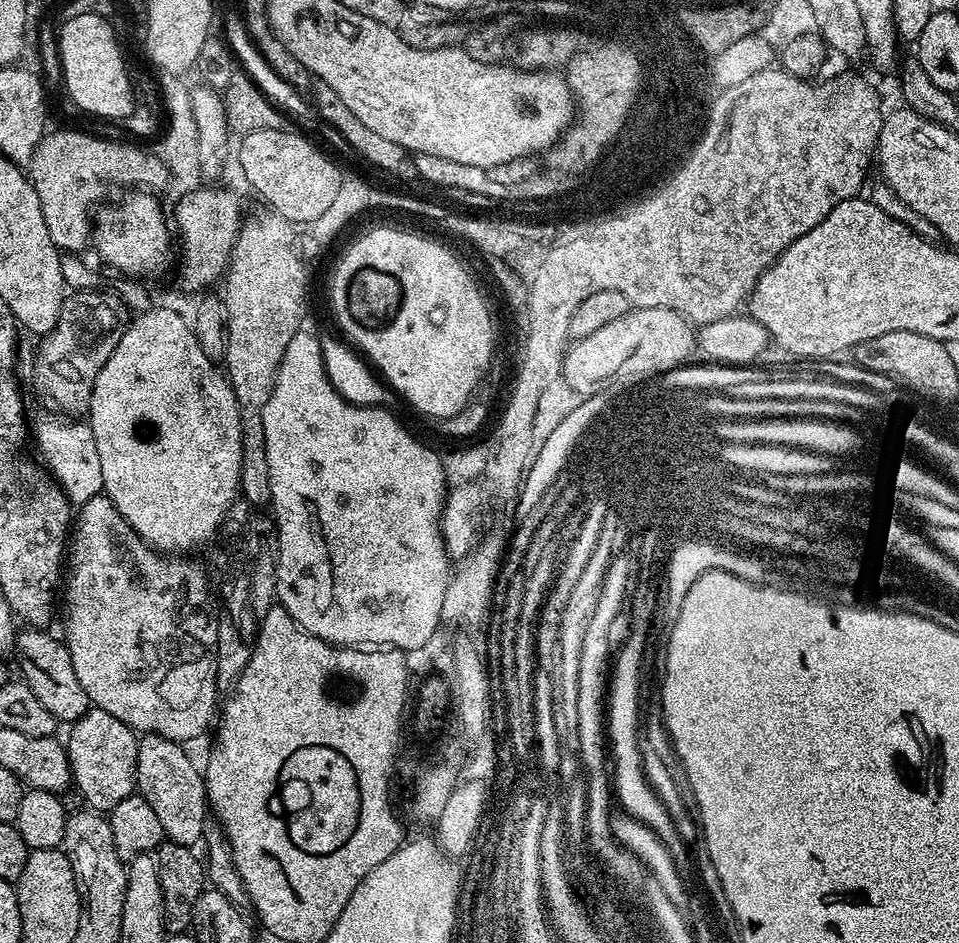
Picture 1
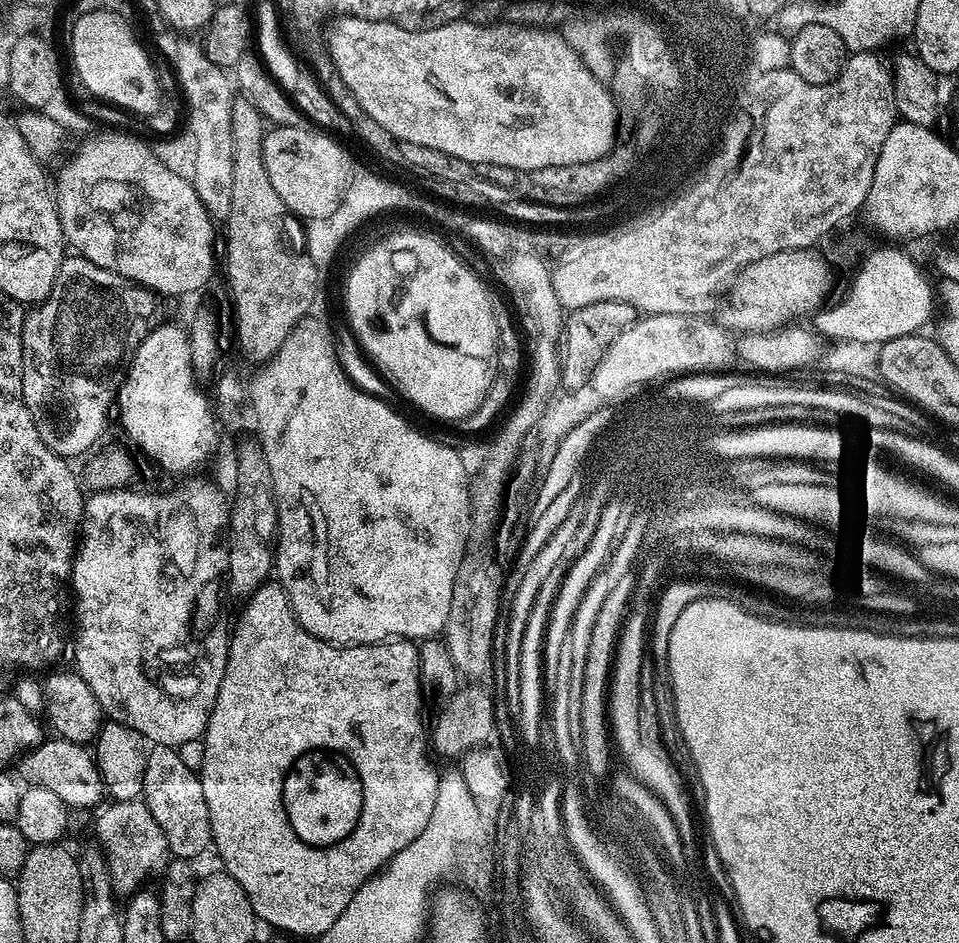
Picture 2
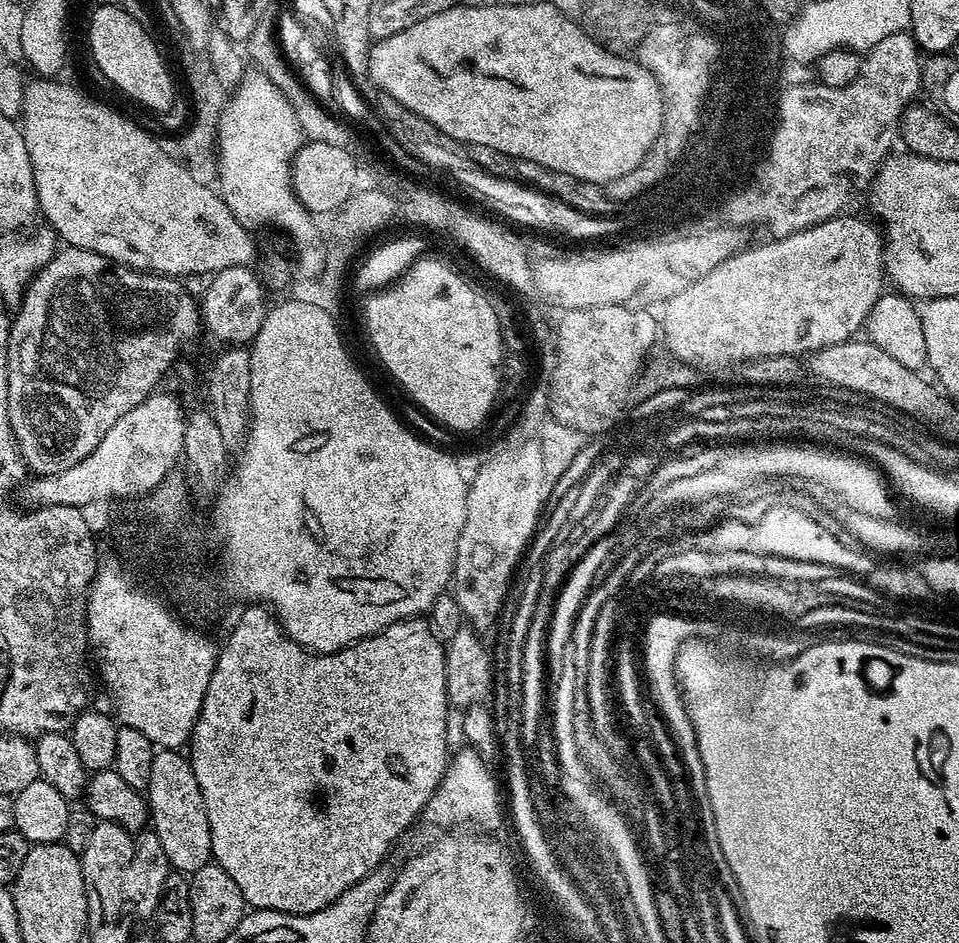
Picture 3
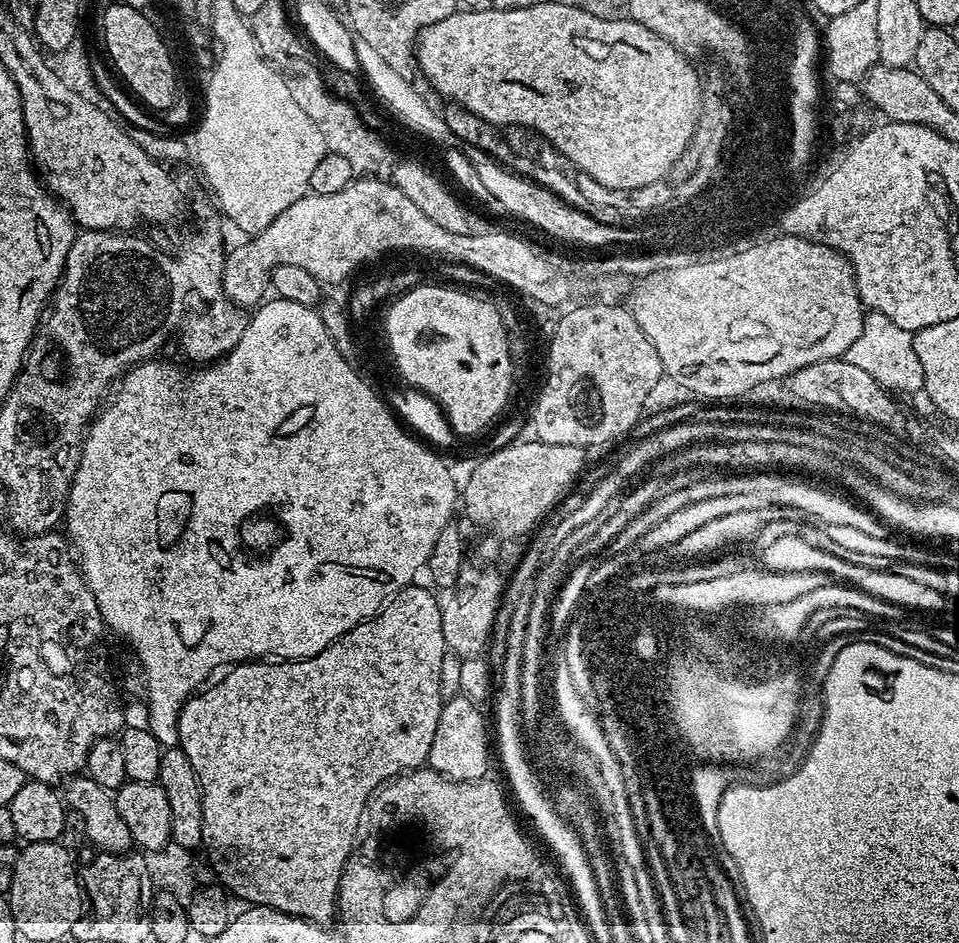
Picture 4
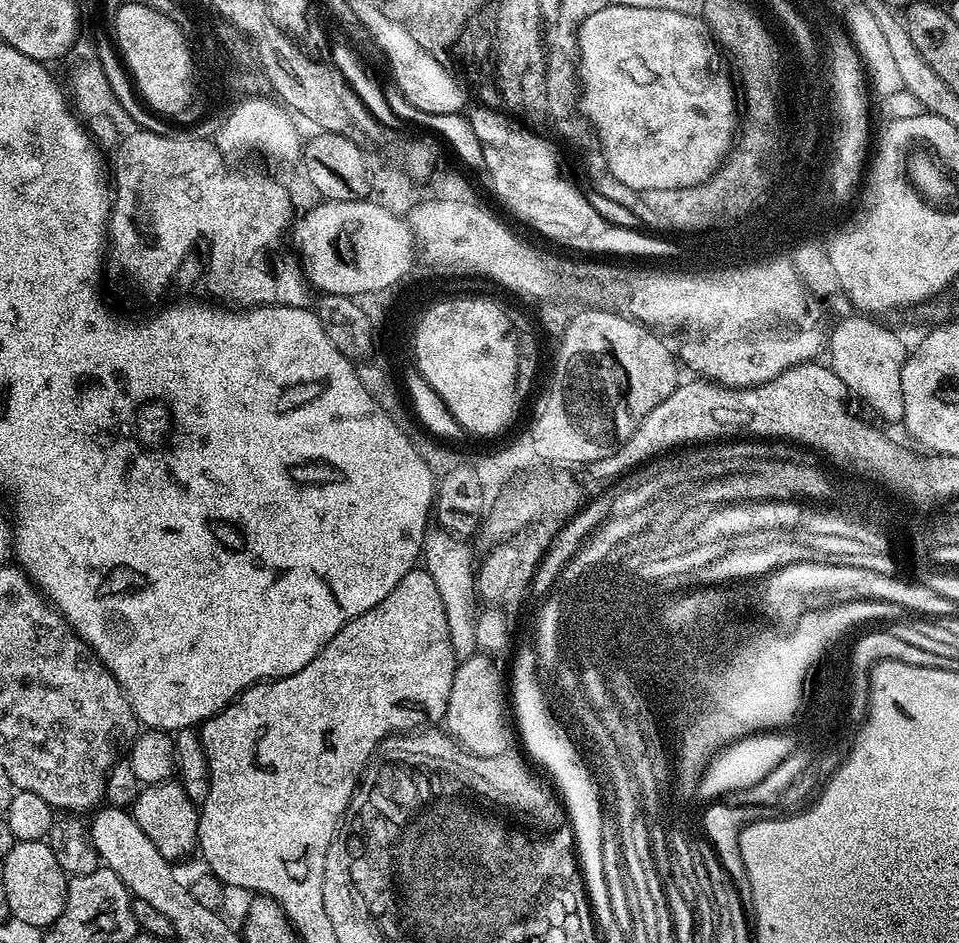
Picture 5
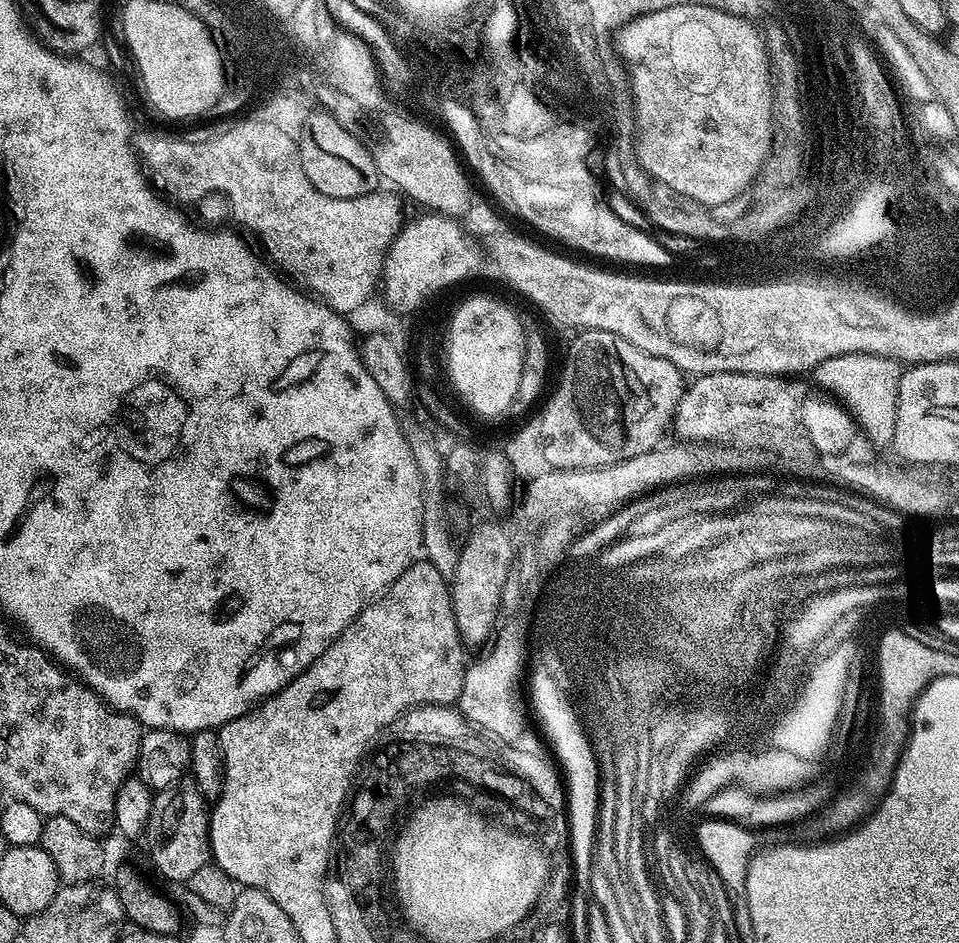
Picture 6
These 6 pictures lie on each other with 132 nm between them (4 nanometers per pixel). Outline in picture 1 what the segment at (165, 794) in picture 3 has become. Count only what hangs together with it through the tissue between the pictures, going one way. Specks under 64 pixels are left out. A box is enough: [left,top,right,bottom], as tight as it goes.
[136,734,210,846]

